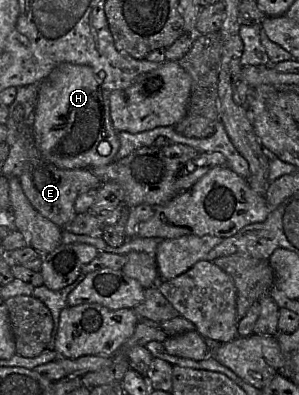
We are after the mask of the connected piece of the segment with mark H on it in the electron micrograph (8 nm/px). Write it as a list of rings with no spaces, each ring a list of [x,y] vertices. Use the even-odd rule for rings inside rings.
[[[61,63],[39,83],[31,129],[35,145],[46,160],[63,169],[104,166],[114,161],[120,140],[111,122],[108,93],[102,89],[93,69],[88,65]],[[101,141],[110,144],[109,154],[99,154],[97,147]]]

